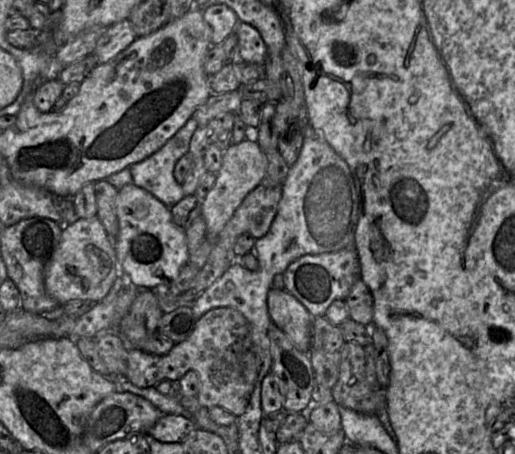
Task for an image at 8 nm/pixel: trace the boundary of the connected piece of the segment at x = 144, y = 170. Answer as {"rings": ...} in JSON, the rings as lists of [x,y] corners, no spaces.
{"rings":[[[191,117],[186,122],[186,124],[180,128],[174,134],[174,136],[170,138],[157,152],[144,159],[143,161],[135,163],[129,167],[133,177],[133,183],[138,187],[141,187],[150,192],[158,200],[164,203],[169,209],[174,207],[185,197],[182,185],[179,184],[174,177],[174,168],[177,161],[183,155],[188,153],[192,135],[197,127],[197,121]]]}

